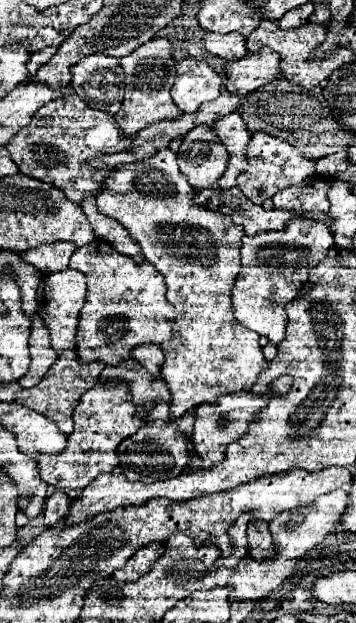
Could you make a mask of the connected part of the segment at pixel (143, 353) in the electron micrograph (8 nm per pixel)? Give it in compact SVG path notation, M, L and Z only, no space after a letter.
M140 344L132 348L132 358L138 360L152 376L158 376L166 354L158 344Z

